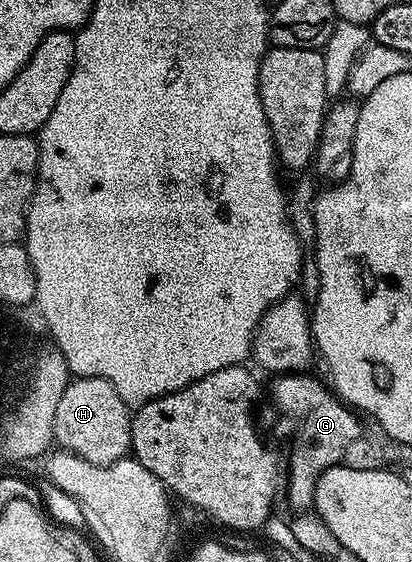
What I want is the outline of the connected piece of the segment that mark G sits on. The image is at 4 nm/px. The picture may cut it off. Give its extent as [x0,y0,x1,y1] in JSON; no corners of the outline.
[270,373,362,513]

